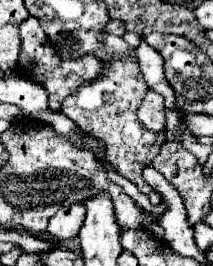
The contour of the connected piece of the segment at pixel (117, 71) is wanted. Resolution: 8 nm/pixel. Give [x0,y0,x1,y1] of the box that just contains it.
[62,50,166,204]

